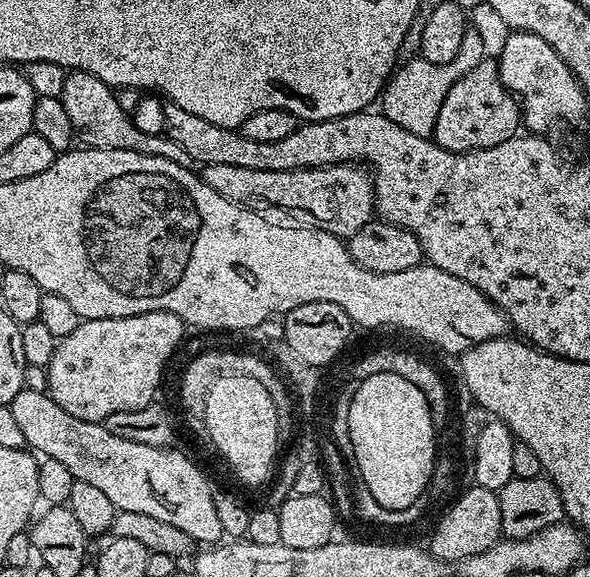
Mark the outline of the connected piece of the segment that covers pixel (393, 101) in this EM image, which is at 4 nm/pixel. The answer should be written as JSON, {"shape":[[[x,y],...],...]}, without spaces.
{"shape":[[[470,28],[463,35],[458,54],[448,64],[432,63],[421,56],[411,57],[401,63],[394,71],[381,93],[380,110],[392,122],[398,123],[404,130],[409,130],[419,137],[430,138],[437,124],[441,104],[449,93],[450,86],[460,77],[478,66],[485,59],[484,40],[476,28]]]}

